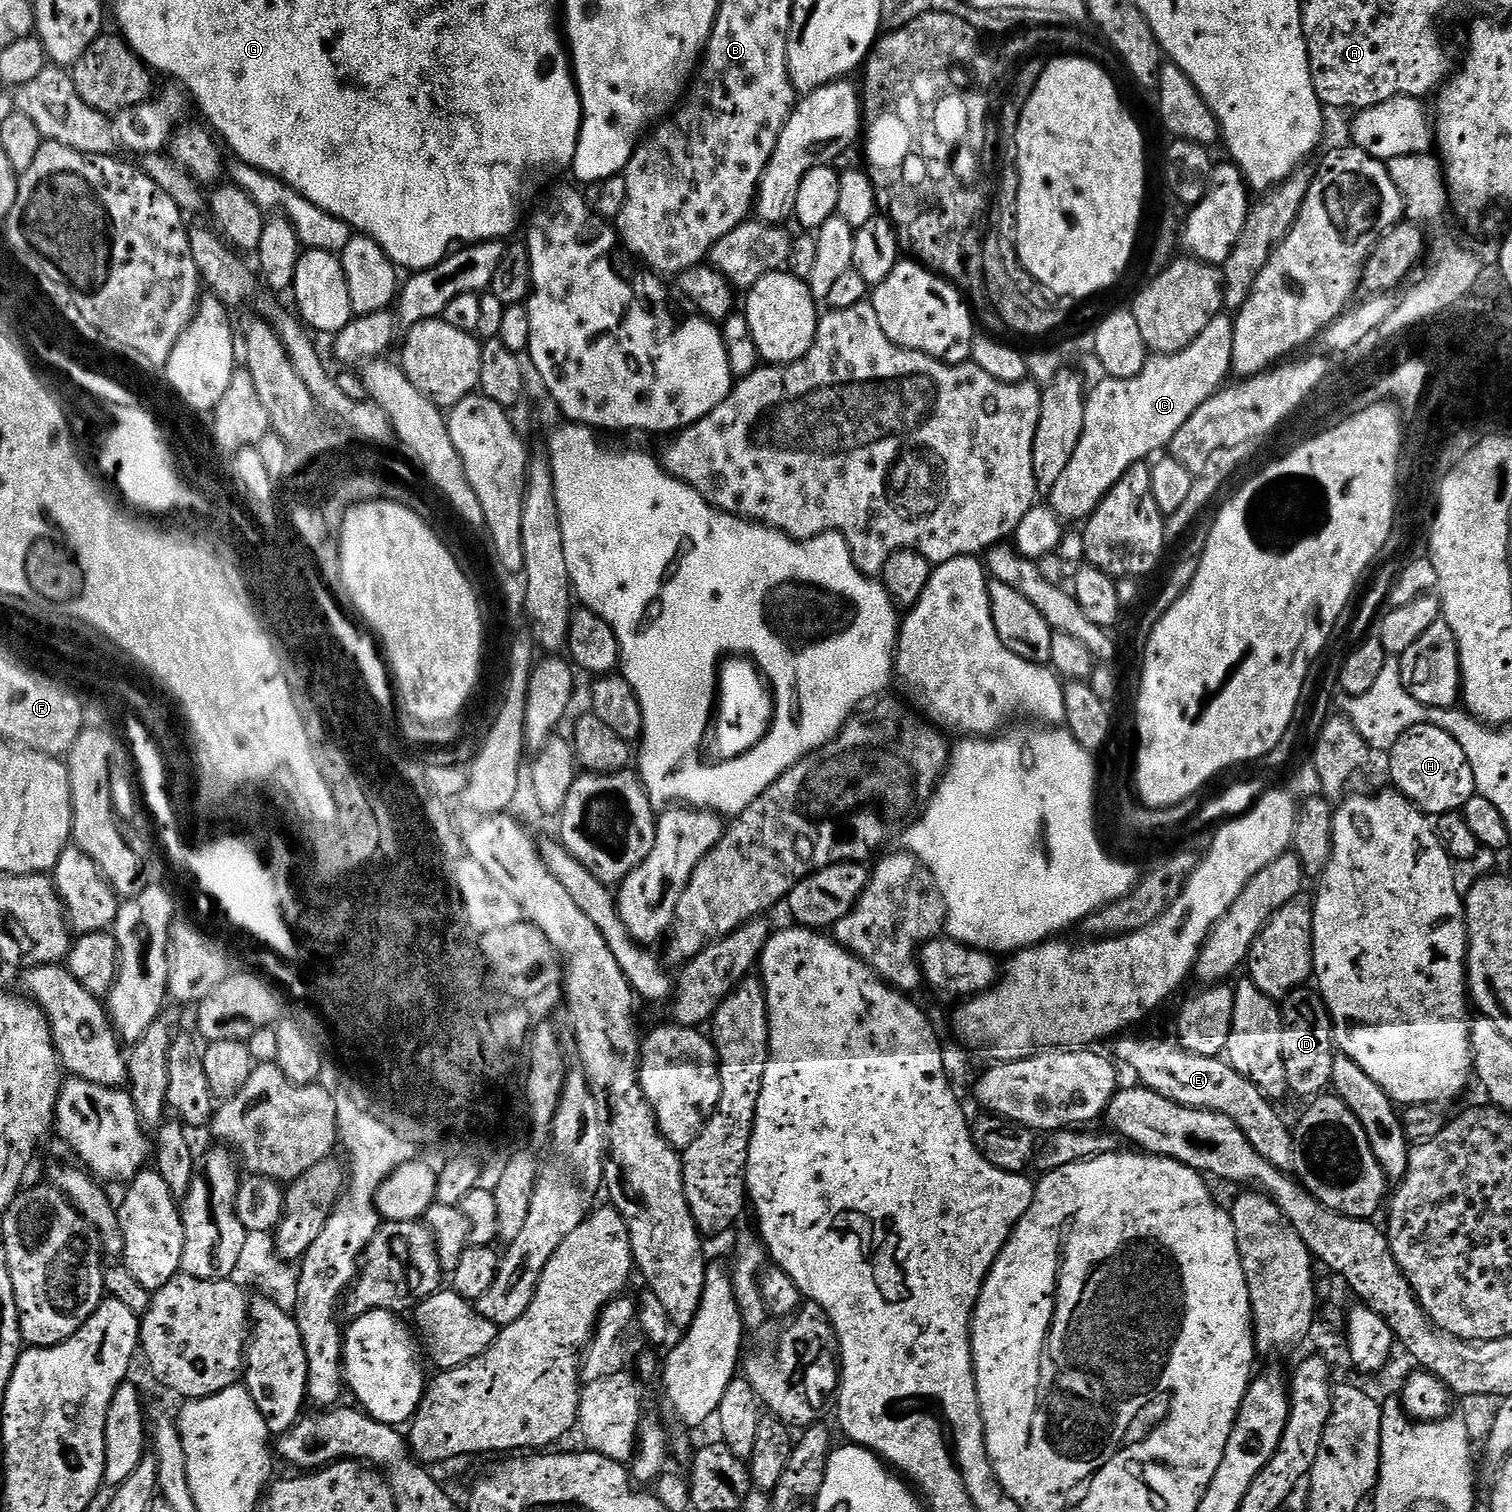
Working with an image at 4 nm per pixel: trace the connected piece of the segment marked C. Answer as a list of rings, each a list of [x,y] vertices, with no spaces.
[[[1221,314],[1219,316],[1215,316],[1215,318],[1212,319],[1212,321],[1210,322],[1210,326],[1206,326],[1206,330],[1202,330],[1202,334],[1198,334],[1198,338],[1194,338],[1194,342],[1190,342],[1190,346],[1186,346],[1186,350],[1184,352],[1175,352],[1174,354],[1170,354],[1169,356],[1161,356],[1159,354],[1153,355],[1150,359],[1148,359],[1148,361],[1145,362],[1144,368],[1134,378],[1122,378],[1121,380],[1113,380],[1111,378],[1106,378],[1104,379],[1104,381],[1102,381],[1102,383],[1095,385],[1095,387],[1093,387],[1091,391],[1087,393],[1084,402],[1084,405],[1086,406],[1086,422],[1082,426],[1082,438],[1078,442],[1078,450],[1074,450],[1074,458],[1070,458],[1069,464],[1066,465],[1066,471],[1063,472],[1063,474],[1061,474],[1060,477],[1058,477],[1058,483],[1056,483],[1056,485],[1054,486],[1054,490],[1052,491],[1050,497],[1050,507],[1052,511],[1055,512],[1056,515],[1060,517],[1061,521],[1064,522],[1069,522],[1068,520],[1080,520],[1079,522],[1087,521],[1088,517],[1091,516],[1093,512],[1095,512],[1096,507],[1098,507],[1101,504],[1101,502],[1104,501],[1104,495],[1108,493],[1108,491],[1111,490],[1112,487],[1114,487],[1114,485],[1118,482],[1118,478],[1122,478],[1122,474],[1126,470],[1130,470],[1130,466],[1134,466],[1135,464],[1139,464],[1141,462],[1147,461],[1149,459],[1147,456],[1153,455],[1152,457],[1155,457],[1157,454],[1160,454],[1160,453],[1155,454],[1155,452],[1160,452],[1163,450],[1163,448],[1165,451],[1165,449],[1167,449],[1169,445],[1171,445],[1172,439],[1174,438],[1174,434],[1178,434],[1178,430],[1181,428],[1182,422],[1186,422],[1186,418],[1190,418],[1190,414],[1194,414],[1194,410],[1198,410],[1198,406],[1202,406],[1202,402],[1206,402],[1209,398],[1211,398],[1211,396],[1213,396],[1213,394],[1215,394],[1215,392],[1219,392],[1222,385],[1225,383],[1225,381],[1229,379],[1229,377],[1227,378],[1227,376],[1230,376],[1230,373],[1232,372],[1233,354],[1234,354],[1234,320],[1231,315]]]

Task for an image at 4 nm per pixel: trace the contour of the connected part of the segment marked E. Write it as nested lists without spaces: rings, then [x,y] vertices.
[[[1132,1034],[1121,1035],[1115,1041],[1115,1043],[1117,1042],[1117,1057],[1115,1056],[1115,1059],[1121,1065],[1124,1063],[1140,1079],[1137,1081],[1143,1087],[1148,1088],[1154,1094],[1162,1094],[1162,1098],[1168,1098],[1187,1108],[1205,1108],[1211,1112],[1226,1114],[1226,1118],[1233,1120],[1242,1130],[1242,1134],[1246,1134],[1250,1146],[1254,1146],[1254,1150],[1258,1150],[1258,1154],[1262,1154],[1262,1158],[1266,1158],[1266,1162],[1270,1162],[1270,1166],[1274,1166],[1279,1172],[1292,1172],[1292,1163],[1294,1162],[1293,1129],[1290,1127],[1290,1124],[1288,1128],[1287,1122],[1276,1113],[1277,1105],[1269,1100],[1267,1096],[1263,1096],[1258,1090],[1258,1086],[1254,1086],[1249,1080],[1242,1078],[1242,1074],[1238,1074],[1238,1070],[1234,1070],[1227,1059],[1220,1056],[1192,1054],[1190,1050],[1186,1050],[1172,1038],[1163,1040],[1160,1036],[1128,1035]]]

